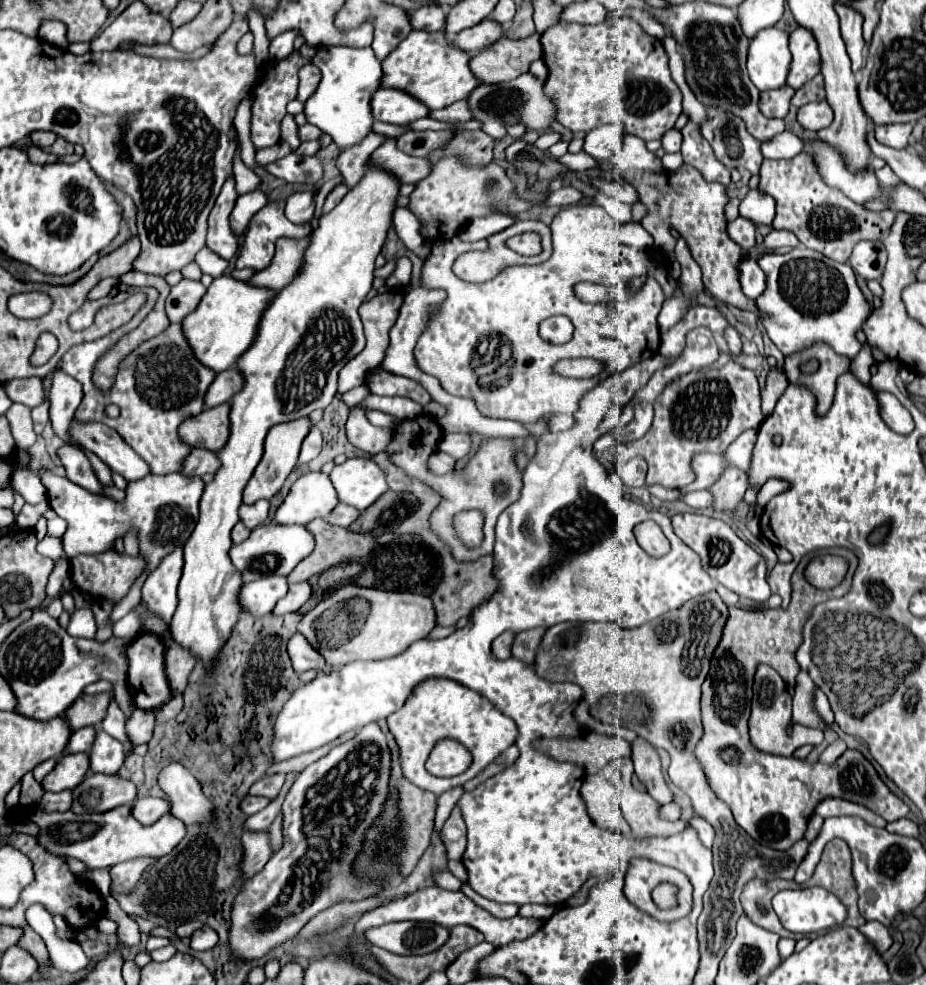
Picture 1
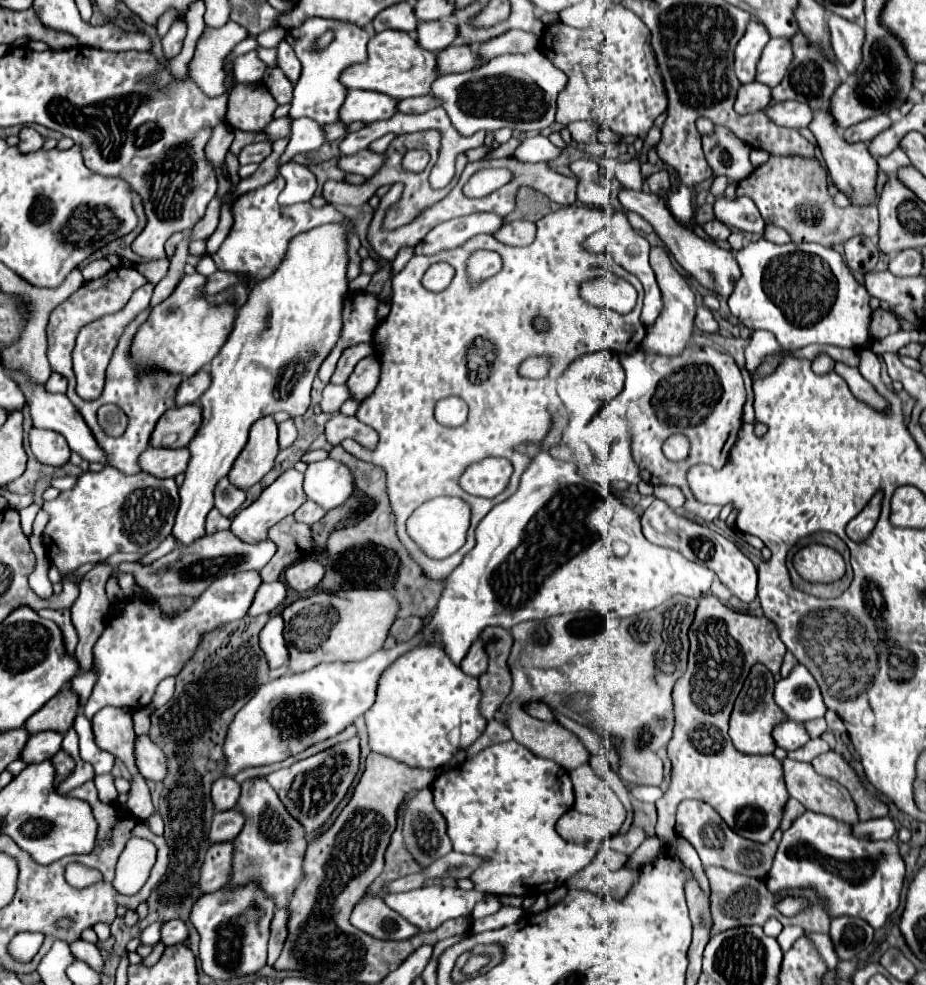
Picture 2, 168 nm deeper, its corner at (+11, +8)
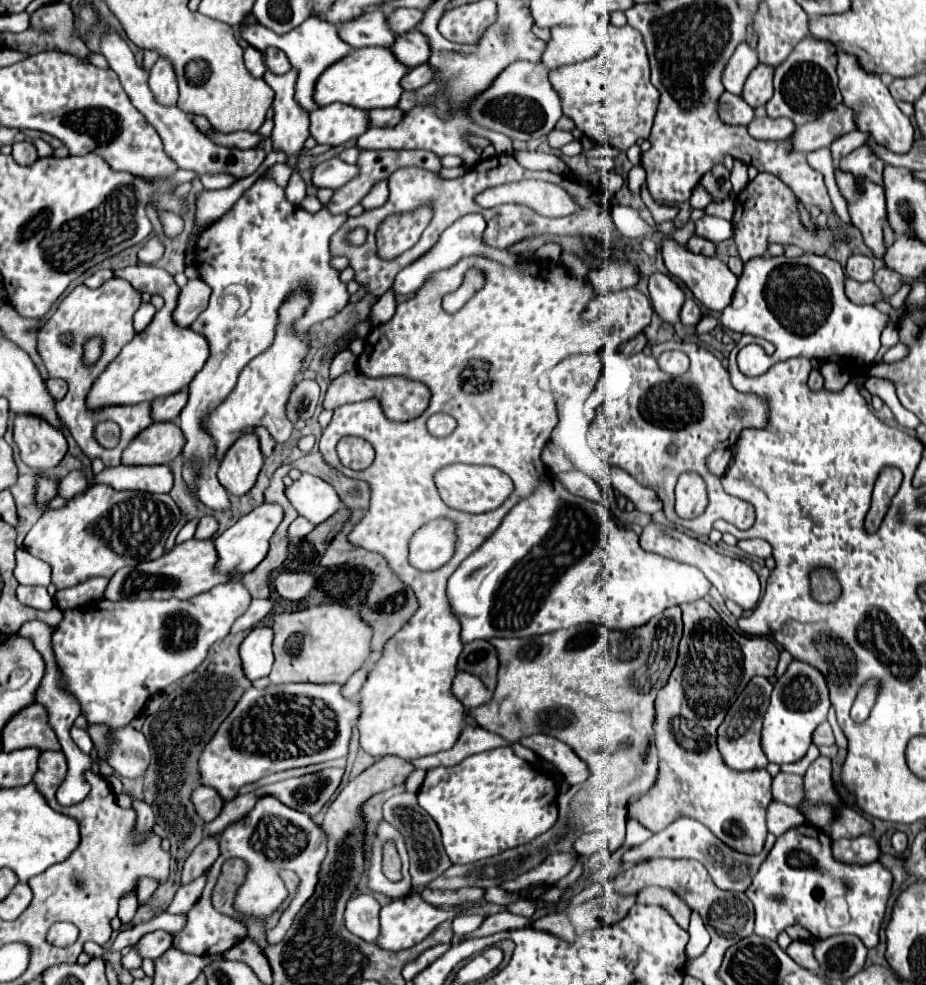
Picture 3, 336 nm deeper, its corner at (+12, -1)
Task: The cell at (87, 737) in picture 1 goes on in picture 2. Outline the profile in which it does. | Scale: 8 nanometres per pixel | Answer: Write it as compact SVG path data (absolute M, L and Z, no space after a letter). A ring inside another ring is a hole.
M53 731L35 733L27 739L27 745L23 747L23 753L19 755L19 759L25 761L27 765L43 763L43 761L51 759L61 749L61 741L63 741L61 733L53 733Z

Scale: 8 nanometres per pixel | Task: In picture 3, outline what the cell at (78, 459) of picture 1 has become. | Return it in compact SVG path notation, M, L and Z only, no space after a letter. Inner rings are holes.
M16 416L14 440L20 448L20 458L40 472L56 468L68 452L64 434L40 418Z

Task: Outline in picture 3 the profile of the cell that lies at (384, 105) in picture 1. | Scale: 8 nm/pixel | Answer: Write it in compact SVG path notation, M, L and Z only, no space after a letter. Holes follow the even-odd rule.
M330 104L310 114L310 134L318 144L340 146L358 138L370 126L368 110L350 104Z

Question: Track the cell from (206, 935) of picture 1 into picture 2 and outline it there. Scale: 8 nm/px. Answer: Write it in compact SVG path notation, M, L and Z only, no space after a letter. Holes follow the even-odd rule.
M165 921L161 925L161 943L163 945L177 945L185 941L187 937L187 927L183 921Z

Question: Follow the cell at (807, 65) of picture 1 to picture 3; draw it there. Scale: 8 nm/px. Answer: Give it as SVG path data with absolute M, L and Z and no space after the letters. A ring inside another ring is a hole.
M758 64L758 66L750 72L750 78L746 80L742 98L744 98L752 108L758 108L758 106L766 104L766 102L772 98L772 94L774 94L772 80L774 80L774 68L768 66L768 64Z

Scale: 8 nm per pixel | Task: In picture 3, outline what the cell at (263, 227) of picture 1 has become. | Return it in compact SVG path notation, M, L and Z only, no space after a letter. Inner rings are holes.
M262 176L198 240L196 262L200 266L202 280L212 288L212 296L210 306L198 316L198 320L194 320L192 328L206 336L210 358L188 386L190 398L178 424L186 436L182 456L202 458L198 498L214 512L230 510L230 498L216 478L218 464L214 462L214 444L202 430L202 420L232 392L248 362L270 348L278 322L278 308L292 290L308 288L312 292L312 306L296 324L302 332L336 316L350 302L350 294L346 284L340 280L340 272L330 266L330 238L346 220L348 214L334 216L326 208L310 214L292 206L284 198L284 190L274 180Z

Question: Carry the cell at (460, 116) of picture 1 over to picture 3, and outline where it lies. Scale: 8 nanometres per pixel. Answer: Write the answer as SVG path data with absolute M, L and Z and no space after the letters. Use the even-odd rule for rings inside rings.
M386 108L386 110L370 110L370 126L396 126L402 118L404 112L400 108Z

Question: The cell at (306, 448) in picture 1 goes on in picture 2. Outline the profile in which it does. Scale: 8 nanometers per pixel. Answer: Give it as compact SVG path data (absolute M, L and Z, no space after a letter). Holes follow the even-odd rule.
M291 419L281 421L281 423L279 423L279 447L281 447L281 449L289 447L289 445L295 441L295 437L297 437L295 423L293 423Z

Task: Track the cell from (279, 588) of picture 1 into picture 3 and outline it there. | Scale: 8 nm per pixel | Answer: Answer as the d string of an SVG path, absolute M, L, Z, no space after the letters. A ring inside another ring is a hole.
M236 580L214 586L214 590L190 600L100 600L86 608L64 610L64 618L54 632L54 654L64 674L66 688L78 698L82 714L90 724L122 728L142 714L154 694L164 692L172 682L194 672L204 662L208 648L230 634L234 620L246 612L250 600L246 586Z

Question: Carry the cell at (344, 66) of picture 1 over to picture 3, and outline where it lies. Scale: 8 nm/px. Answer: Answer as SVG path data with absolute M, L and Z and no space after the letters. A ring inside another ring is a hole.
M310 16L304 24L300 24L298 28L290 30L288 34L276 34L272 32L270 28L264 28L262 24L256 24L256 26L248 26L248 28L242 28L238 26L236 28L236 34L244 40L248 40L254 48L258 50L266 50L268 46L276 46L280 50L286 52L290 64L298 70L298 80L296 80L296 102L300 104L302 110L306 112L314 112L318 110L320 106L316 104L314 100L314 88L316 88L316 82L320 78L320 74L330 68L334 62L346 58L346 54L350 54L354 48L350 44L346 44L340 34L338 34L338 28L330 22L324 22L324 20L318 20L314 16Z

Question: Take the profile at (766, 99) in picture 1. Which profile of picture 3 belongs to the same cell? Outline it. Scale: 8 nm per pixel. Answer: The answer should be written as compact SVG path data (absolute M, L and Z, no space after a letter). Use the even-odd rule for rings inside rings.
M724 92L718 104L718 114L724 122L730 124L750 124L754 118L754 110L744 102L742 96Z

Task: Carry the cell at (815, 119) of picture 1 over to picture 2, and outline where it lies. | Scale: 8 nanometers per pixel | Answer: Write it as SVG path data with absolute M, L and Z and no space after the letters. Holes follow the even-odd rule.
M783 101L783 103L773 103L765 109L765 115L781 127L807 127L813 119L811 109L807 109L809 105L799 103L799 101Z

